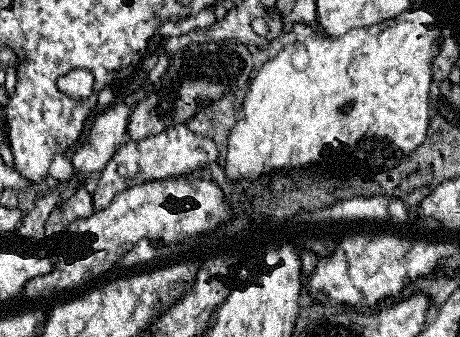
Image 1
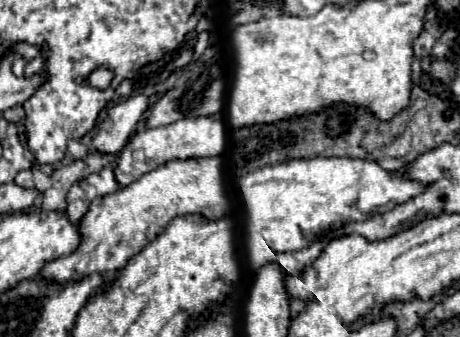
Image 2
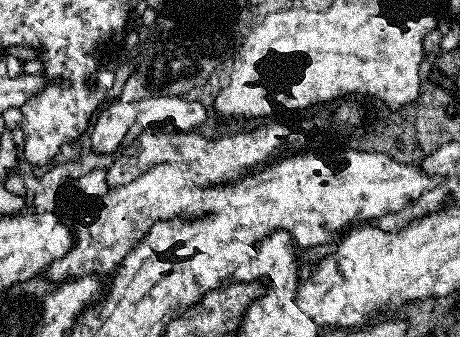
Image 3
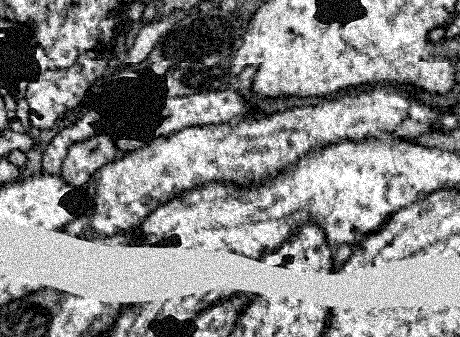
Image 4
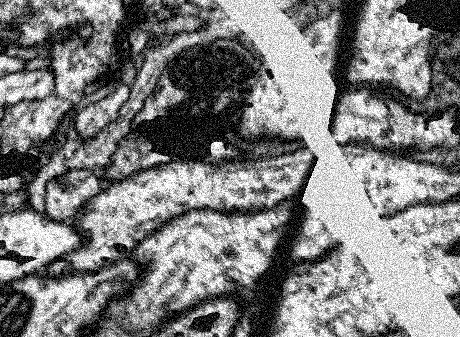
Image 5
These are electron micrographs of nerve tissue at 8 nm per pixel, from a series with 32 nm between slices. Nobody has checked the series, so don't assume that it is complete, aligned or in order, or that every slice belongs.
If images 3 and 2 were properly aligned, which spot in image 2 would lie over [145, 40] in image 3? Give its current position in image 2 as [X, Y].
[194, 59]

